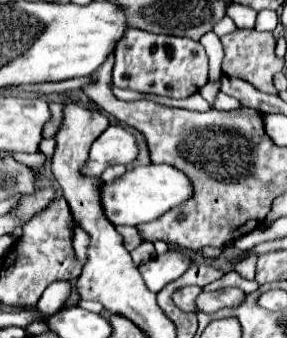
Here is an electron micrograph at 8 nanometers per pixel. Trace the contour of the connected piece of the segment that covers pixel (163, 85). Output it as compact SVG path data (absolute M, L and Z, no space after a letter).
M131 28L115 50L113 84L147 94L189 98L207 84L207 54L203 46L191 38L161 36Z

